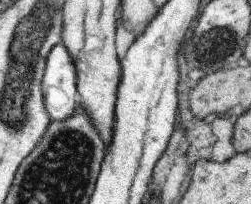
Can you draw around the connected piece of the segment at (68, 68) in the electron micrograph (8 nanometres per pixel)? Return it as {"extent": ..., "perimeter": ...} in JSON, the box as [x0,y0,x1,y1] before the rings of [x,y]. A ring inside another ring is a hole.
{"extent":[41,42,79,122],"perimeter":[[[58,42],[47,54],[41,84],[51,122],[68,118],[79,104],[76,67],[67,48]]]}

